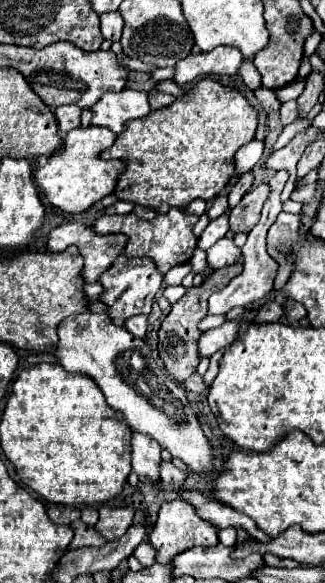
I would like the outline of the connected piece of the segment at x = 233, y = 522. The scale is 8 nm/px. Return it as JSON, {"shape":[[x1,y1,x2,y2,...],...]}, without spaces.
{"shape":[[182,488,180,492,182,493,182,498,195,508,199,517,211,522,217,528,224,529,229,526,235,529,242,528,251,537,261,542,269,542,271,540,269,536,257,528,255,522,247,515,239,513,231,507,222,505,217,501,207,500,207,497,197,490]]}

